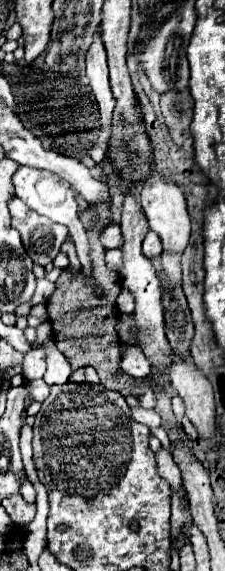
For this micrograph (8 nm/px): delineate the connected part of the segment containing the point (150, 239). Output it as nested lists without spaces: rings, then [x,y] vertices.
[[[152,231],[146,233],[146,239],[144,239],[144,243],[142,243],[142,253],[144,253],[148,259],[158,257],[158,255],[162,253],[162,241],[160,241],[160,237],[156,237],[156,233],[152,233]]]

